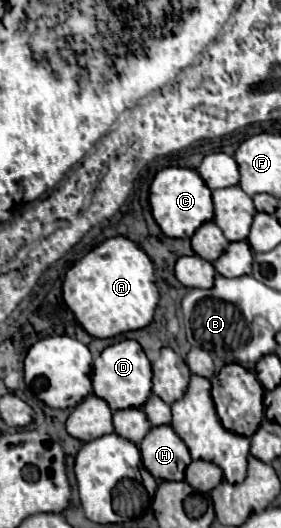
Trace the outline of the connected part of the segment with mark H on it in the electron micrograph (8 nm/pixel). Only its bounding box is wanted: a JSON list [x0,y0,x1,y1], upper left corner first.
[140,425,190,481]

